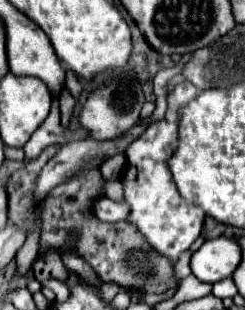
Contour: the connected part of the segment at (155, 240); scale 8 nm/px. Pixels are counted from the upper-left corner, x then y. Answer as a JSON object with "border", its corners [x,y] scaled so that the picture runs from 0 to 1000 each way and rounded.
{"border":[[[767,261],[718,274],[686,306],[686,358],[669,384],[604,403],[604,416],[514,481],[522,545],[498,571],[506,648],[531,668],[531,694],[514,700],[514,713],[555,726],[571,758],[612,784],[612,797],[678,829],[694,848],[718,848],[727,829],[808,771],[833,719],[833,681],[800,661],[759,661],[735,623],[718,623],[718,597],[678,532],[678,513],[710,494],[727,468],[727,352],[735,339],[784,326],[800,300],[808,287]]]}

